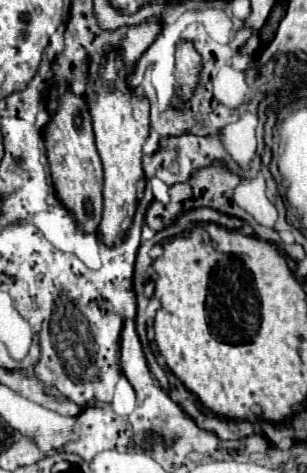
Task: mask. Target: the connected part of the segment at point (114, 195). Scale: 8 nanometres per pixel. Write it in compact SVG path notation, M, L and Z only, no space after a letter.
M96 78L94 86L98 92L98 102L92 106L92 122L94 122L94 134L96 134L96 146L98 154L104 164L104 214L100 222L100 238L106 246L116 246L122 242L126 230L124 220L128 216L134 216L138 196L136 186L142 172L142 146L148 138L150 130L150 104L144 98L138 98L134 92L116 90L108 92L108 84L102 78Z

